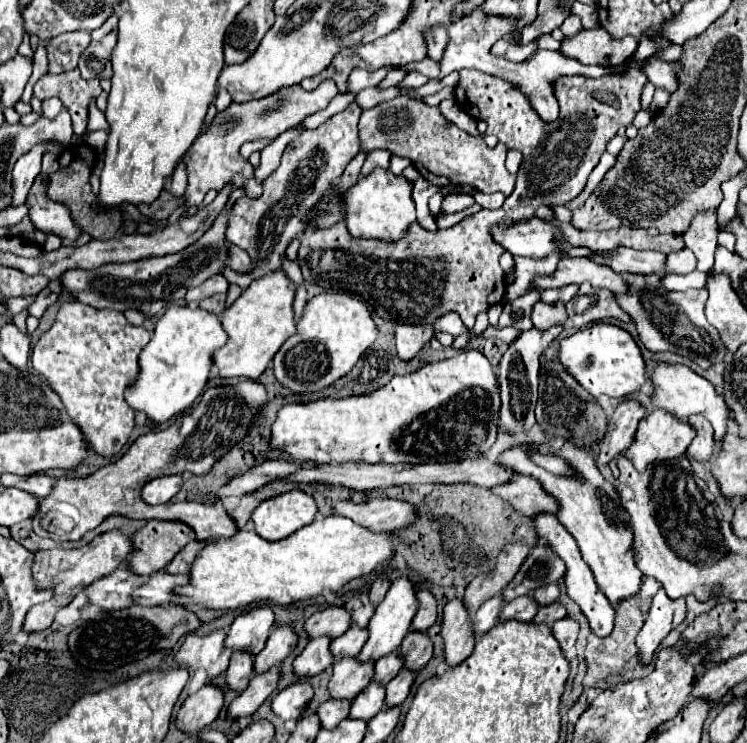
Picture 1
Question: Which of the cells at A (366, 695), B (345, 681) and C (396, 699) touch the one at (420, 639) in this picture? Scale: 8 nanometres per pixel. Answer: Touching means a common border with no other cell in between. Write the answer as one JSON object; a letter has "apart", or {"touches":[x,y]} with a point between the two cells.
{"A":"apart","B":"apart","C":{"touches":[409,670]}}

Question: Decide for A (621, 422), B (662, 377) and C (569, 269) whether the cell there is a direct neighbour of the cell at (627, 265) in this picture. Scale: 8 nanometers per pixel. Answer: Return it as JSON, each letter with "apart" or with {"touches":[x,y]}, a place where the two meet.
{"A":"apart","B":"apart","C":{"touches":[606,265]}}

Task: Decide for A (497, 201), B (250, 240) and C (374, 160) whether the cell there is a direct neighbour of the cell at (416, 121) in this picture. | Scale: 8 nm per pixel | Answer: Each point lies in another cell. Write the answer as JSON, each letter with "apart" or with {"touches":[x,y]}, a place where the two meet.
{"A":{"touches":[493,192]},"B":{"touches":[358,130]},"C":{"touches":[381,148]}}

